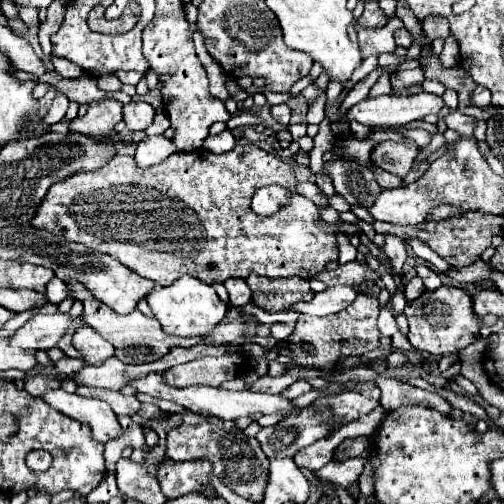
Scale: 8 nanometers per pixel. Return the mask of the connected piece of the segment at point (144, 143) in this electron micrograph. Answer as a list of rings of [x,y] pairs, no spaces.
[[[147,136],[137,144],[135,162],[141,168],[147,168],[147,166],[155,166],[155,164],[163,162],[167,156],[171,156],[175,152],[177,152],[177,148],[175,148],[173,140],[169,140],[165,136]]]

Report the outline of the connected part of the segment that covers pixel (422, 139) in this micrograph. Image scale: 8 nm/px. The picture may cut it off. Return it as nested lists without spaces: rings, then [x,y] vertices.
[[[402,127],[397,128],[397,132],[399,132],[399,134],[403,134],[405,138],[411,138],[411,140],[415,140],[419,148],[425,148],[425,146],[429,144],[429,140],[431,140],[431,134],[429,134],[427,130],[423,130],[423,128],[415,128],[415,130],[407,130]]]

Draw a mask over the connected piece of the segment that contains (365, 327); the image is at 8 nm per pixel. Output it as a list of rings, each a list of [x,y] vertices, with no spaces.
[[[359,294],[355,302],[347,306],[347,310],[325,316],[325,318],[311,318],[299,316],[295,330],[287,338],[287,348],[291,350],[291,360],[301,368],[315,368],[323,374],[331,374],[339,358],[347,356],[361,356],[371,352],[379,346],[379,330],[377,330],[377,316],[379,316],[379,300],[367,294]]]

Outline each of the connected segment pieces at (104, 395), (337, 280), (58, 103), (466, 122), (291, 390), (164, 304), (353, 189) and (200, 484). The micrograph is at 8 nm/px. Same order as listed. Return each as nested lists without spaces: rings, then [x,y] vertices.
[[[79,386],[77,394],[79,396],[89,396],[89,398],[99,398],[99,400],[107,402],[117,416],[121,416],[121,414],[133,416],[139,410],[139,406],[141,406],[135,396],[125,396],[121,392],[103,390],[103,388],[85,388],[85,386]]]
[[[353,260],[353,262],[339,266],[337,270],[323,270],[315,278],[321,280],[325,286],[337,286],[337,284],[349,284],[351,286],[351,284],[359,284],[365,280],[377,282],[381,276],[375,270],[371,270],[367,264]]]
[[[63,94],[55,96],[55,98],[53,98],[53,104],[51,104],[51,108],[49,108],[49,112],[47,112],[47,116],[45,116],[43,122],[45,122],[47,126],[51,126],[51,124],[63,120],[67,108],[69,108],[69,100],[67,100],[67,96],[63,96]]]
[[[453,110],[453,112],[451,112],[449,116],[445,116],[443,120],[447,122],[447,126],[449,126],[451,130],[455,130],[455,132],[459,132],[461,136],[467,136],[467,138],[473,136],[473,130],[475,130],[475,124],[477,124],[477,118],[465,116],[465,114],[461,114],[459,110]]]
[[[297,380],[297,382],[293,382],[289,388],[285,388],[285,390],[281,392],[281,396],[289,398],[289,400],[295,400],[297,396],[301,396],[301,394],[305,394],[305,392],[309,392],[309,390],[311,390],[311,384],[309,384],[309,382]]]
[[[183,276],[183,278],[175,280],[171,286],[155,288],[147,296],[147,302],[149,302],[155,318],[163,326],[163,330],[173,336],[209,334],[225,318],[225,314],[229,310],[229,306],[219,300],[219,296],[211,284],[199,282],[197,278],[191,278],[191,276]]]
[[[339,158],[335,162],[325,164],[325,170],[333,180],[335,192],[341,194],[353,206],[369,208],[375,204],[379,192],[383,192],[383,188],[373,178],[373,172],[357,162]]]
[[[167,458],[157,472],[161,492],[171,500],[191,492],[201,494],[211,484],[211,478],[213,478],[213,466],[207,460],[173,462]]]

